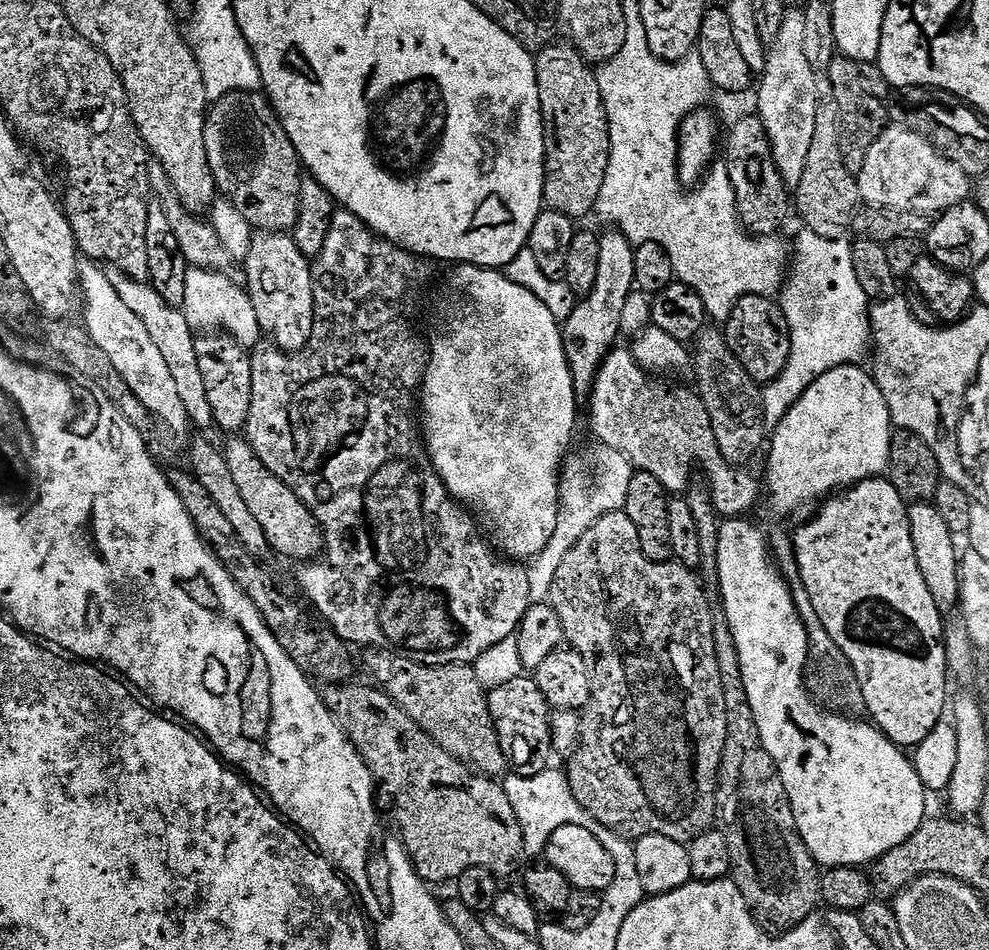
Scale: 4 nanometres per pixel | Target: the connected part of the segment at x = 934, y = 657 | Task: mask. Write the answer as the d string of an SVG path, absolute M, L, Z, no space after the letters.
M873 478L861 480L860 483L851 485L847 490L825 499L820 506L820 513L813 520L806 521L797 532L796 530L794 532L798 570L801 571L806 594L810 594L810 602L814 602L814 610L818 610L818 618L822 618L822 626L826 630L826 634L830 634L830 638L834 638L834 642L838 642L838 646L844 651L846 658L850 658L850 666L854 666L854 670L858 674L858 682L862 686L867 715L872 715L870 717L871 723L901 749L915 749L945 719L944 707L947 709L950 704L950 697L948 698L950 673L947 664L947 651L944 649L946 620L930 594L930 586L926 586L926 578L922 578L922 570L918 570L914 538L910 532L909 505L888 478Z

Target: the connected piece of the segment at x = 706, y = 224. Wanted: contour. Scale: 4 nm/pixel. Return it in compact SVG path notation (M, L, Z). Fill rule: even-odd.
M727 163L711 165L699 185L699 193L700 196L692 196L688 204L676 204L676 208L672 208L672 224L628 224L628 228L640 228L640 232L644 232L644 243L657 243L666 252L675 279L696 292L709 321L723 326L728 323L734 306L744 296L775 297L779 293L790 267L790 248L779 240L779 235L753 234L746 230L736 204L736 189L728 177Z

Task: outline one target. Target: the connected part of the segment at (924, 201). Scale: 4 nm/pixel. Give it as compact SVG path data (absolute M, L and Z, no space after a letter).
M891 126L879 133L876 141L867 145L871 156L862 156L858 183L860 199L865 205L875 205L878 208L895 208L899 212L916 212L923 214L939 214L950 206L965 203L973 195L973 181L948 156L943 156L921 132L903 126Z

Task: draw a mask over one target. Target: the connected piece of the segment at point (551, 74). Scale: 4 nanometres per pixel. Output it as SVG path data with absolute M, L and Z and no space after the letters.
M561 45L541 47L534 56L544 119L544 202L553 212L579 218L595 209L602 190L608 166L608 122L597 73L575 48Z

